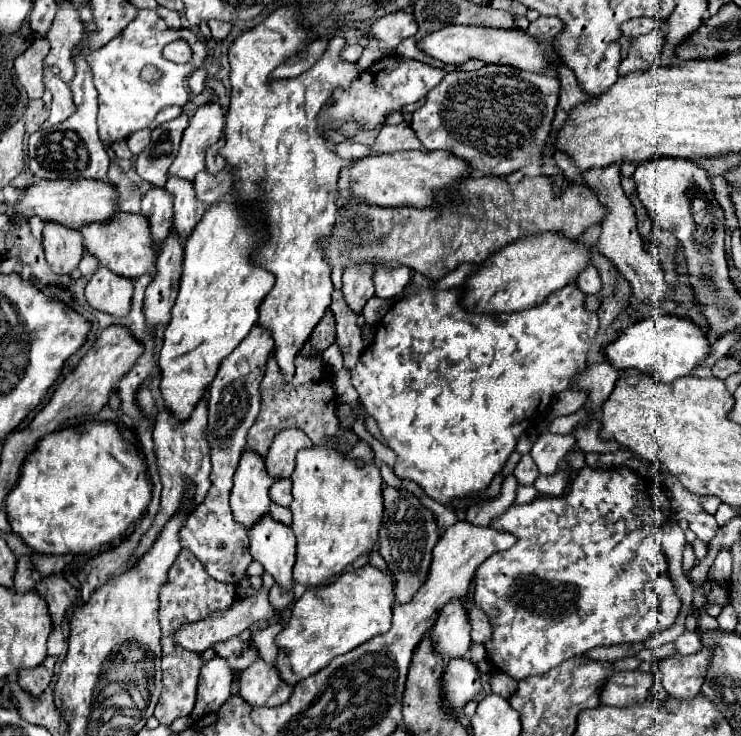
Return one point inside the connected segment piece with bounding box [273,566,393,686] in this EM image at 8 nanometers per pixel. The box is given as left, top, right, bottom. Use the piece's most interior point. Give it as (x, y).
(325, 622)

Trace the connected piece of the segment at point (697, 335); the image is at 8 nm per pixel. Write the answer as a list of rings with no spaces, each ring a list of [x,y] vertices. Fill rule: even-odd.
[[[651,316],[627,326],[617,336],[617,340],[613,340],[603,350],[603,356],[617,370],[635,368],[651,376],[657,376],[663,382],[673,382],[681,376],[689,376],[691,370],[697,368],[697,364],[707,358],[709,350],[711,348],[703,330],[695,326],[691,320],[677,316]]]

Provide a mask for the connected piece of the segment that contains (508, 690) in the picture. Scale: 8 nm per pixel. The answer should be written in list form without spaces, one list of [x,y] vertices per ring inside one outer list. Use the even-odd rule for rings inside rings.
[[[495,672],[491,674],[491,692],[499,694],[501,698],[511,698],[511,694],[517,690],[517,680],[513,680],[511,676],[505,676],[503,672]]]

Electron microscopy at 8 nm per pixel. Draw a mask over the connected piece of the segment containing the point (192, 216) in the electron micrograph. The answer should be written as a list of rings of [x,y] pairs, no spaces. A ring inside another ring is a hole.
[[[167,180],[167,192],[173,196],[173,232],[179,236],[179,240],[187,240],[193,232],[193,228],[201,222],[205,214],[205,204],[197,202],[193,182],[185,184],[185,180]]]

